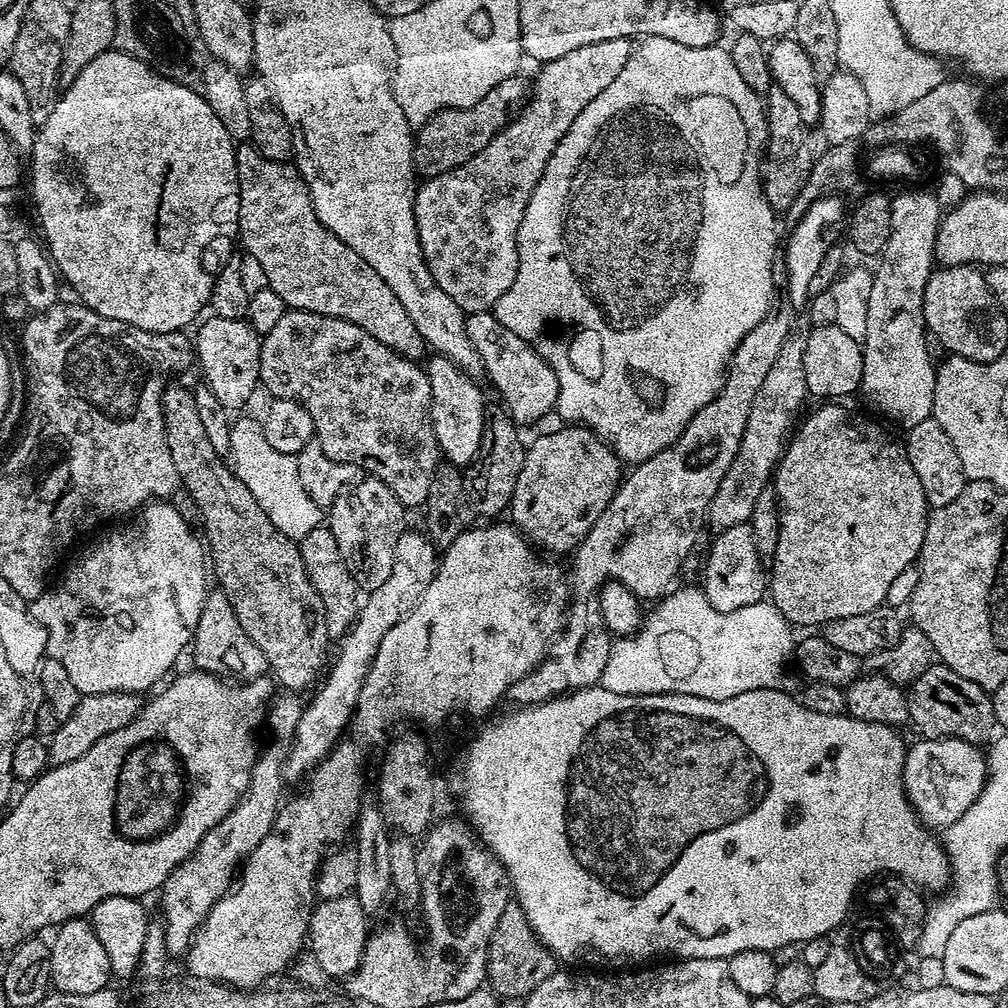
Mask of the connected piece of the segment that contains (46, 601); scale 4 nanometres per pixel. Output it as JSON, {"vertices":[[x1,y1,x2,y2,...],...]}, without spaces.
{"vertices":[[149,502,136,518,128,536,112,536,90,545,53,588,51,585,30,604,32,618,48,632,47,655,66,666,70,682,86,696,103,692,144,694,151,684,159,685,169,675,180,651,190,644,190,624,180,613,180,588,204,584,206,552,201,537,199,540,192,533,172,502]]}

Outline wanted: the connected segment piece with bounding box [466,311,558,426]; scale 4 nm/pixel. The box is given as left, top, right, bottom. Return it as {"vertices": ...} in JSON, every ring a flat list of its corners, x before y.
{"vertices":[[491,311,471,313,466,319,466,330,470,334,470,342,474,342,474,350,478,350,486,376,492,379,493,386,504,395,517,425,524,426,527,420,540,420,548,411,551,413,555,409,558,398,556,371,538,355,530,341,518,338,514,330,502,326,502,322,498,322,498,318]]}

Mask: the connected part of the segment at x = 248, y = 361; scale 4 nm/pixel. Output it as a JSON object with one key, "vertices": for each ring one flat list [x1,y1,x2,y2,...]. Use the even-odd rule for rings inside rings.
{"vertices":[[209,315,208,321,194,336,194,360,200,363,203,383,214,390,214,398,229,410,240,408,252,396,260,384,260,341,261,333,256,332,247,319,235,320]]}

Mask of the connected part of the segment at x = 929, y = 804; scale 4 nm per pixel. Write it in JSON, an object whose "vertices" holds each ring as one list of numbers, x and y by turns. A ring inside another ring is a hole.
{"vertices":[[920,738,904,754,904,791,925,825,937,830,952,824,973,804,988,775,985,753,977,745,955,738]]}

